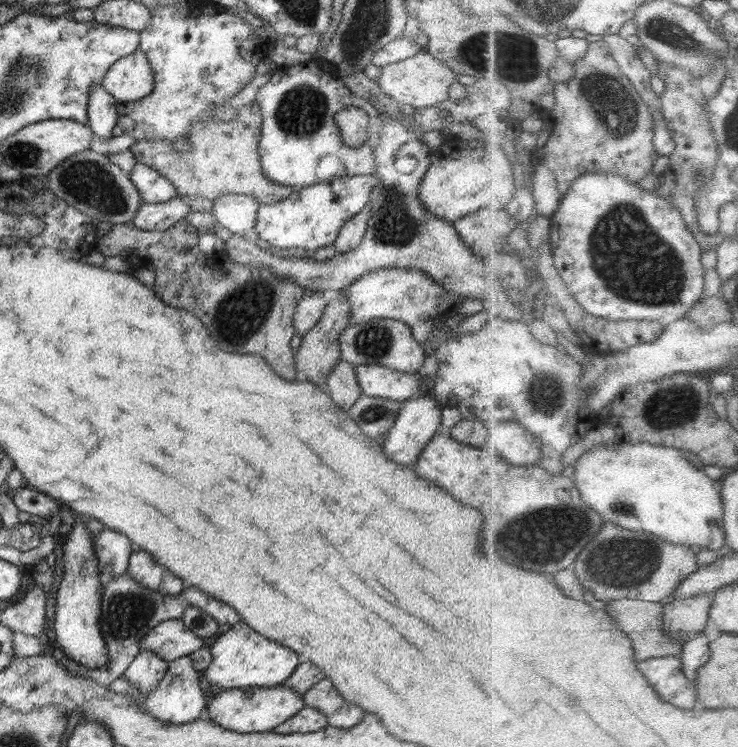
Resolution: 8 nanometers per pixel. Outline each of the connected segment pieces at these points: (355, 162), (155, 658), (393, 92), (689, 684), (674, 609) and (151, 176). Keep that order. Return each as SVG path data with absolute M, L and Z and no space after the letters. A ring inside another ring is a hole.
M308 62L308 66L304 64L282 65L272 71L270 81L258 90L255 101L259 104L262 115L258 155L260 155L263 173L272 183L280 186L306 188L320 182L330 182L336 177L372 175L375 172L374 146L381 133L381 118L378 117L377 110L370 101L357 97L349 91L345 82L336 75L336 71L338 70L328 62L318 64L318 66L312 62ZM349 106L363 108L371 120L368 140L357 148L344 144L333 119L338 110Z
M142 650L121 674L139 694L152 692L164 678L169 663L150 650Z
M420 52L402 62L383 66L379 73L375 82L380 90L400 105L410 104L415 109L437 108L438 104L451 97L453 84L464 80L429 52Z
M672 655L639 661L652 686L662 695L664 701L680 708L696 708L699 694L697 684L685 673L682 656Z
M709 593L686 600L675 599L673 603L665 605L664 627L667 635L677 640L689 640L693 635L704 633L714 600L714 594Z
M138 163L128 171L129 179L137 186L144 203L168 202L177 196L167 178L145 164Z

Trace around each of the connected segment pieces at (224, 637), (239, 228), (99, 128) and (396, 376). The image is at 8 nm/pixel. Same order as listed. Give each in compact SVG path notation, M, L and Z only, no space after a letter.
M244 622L232 625L210 646L212 661L203 670L205 688L212 688L215 692L230 689L246 689L248 687L268 688L282 685L300 664L301 656L287 646L274 642L256 632Z
M225 194L213 201L212 213L217 222L234 235L253 234L260 203L245 194Z
M100 85L91 86L87 104L88 128L100 138L109 139L112 128L117 124L118 113L115 104L117 100Z
M356 365L356 379L364 395L405 401L425 394L428 386L420 385L420 374L400 373L381 365Z

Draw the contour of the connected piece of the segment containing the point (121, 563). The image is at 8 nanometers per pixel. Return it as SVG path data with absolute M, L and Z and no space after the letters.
M105 527L93 538L100 573L115 577L127 572L130 555L134 552L127 536Z

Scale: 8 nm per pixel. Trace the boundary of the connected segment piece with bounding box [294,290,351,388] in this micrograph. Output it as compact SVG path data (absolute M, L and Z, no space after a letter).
M340 290L340 295L331 300L324 309L320 320L307 332L303 334L301 347L295 354L296 371L306 375L310 382L320 388L326 383L328 374L341 362L339 334L351 324L350 303Z

